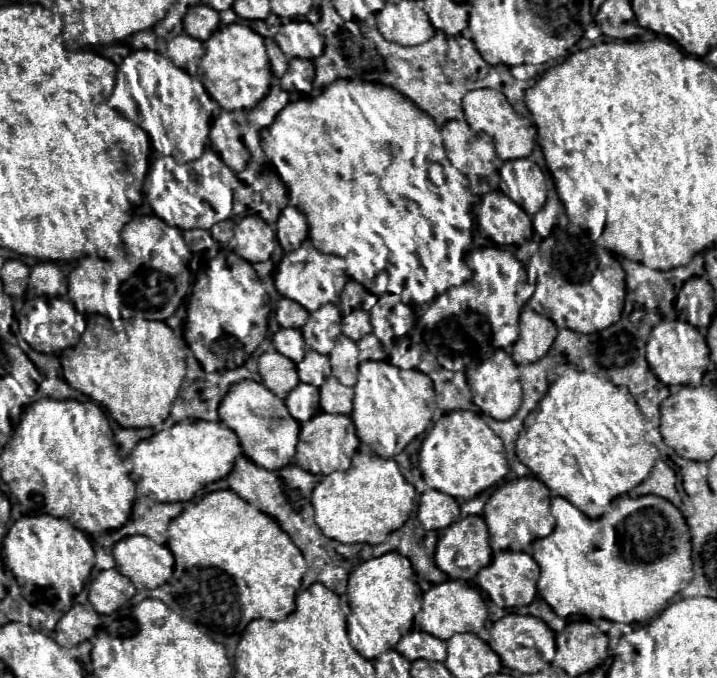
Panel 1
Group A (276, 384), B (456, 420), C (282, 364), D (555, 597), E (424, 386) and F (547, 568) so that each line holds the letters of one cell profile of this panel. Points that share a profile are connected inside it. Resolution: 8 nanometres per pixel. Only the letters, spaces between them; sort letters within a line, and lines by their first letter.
A C
B
D F
E

